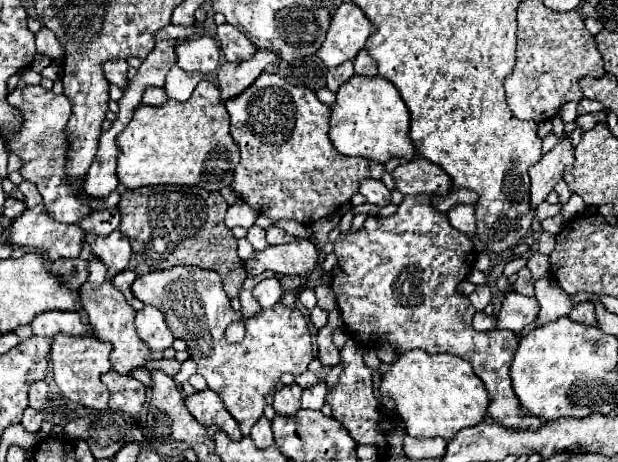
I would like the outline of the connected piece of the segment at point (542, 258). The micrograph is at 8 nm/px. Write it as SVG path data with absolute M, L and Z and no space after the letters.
M536 253L536 255L532 255L528 259L528 269L532 273L532 279L540 279L540 277L548 275L548 271L550 271L550 259L546 255Z

